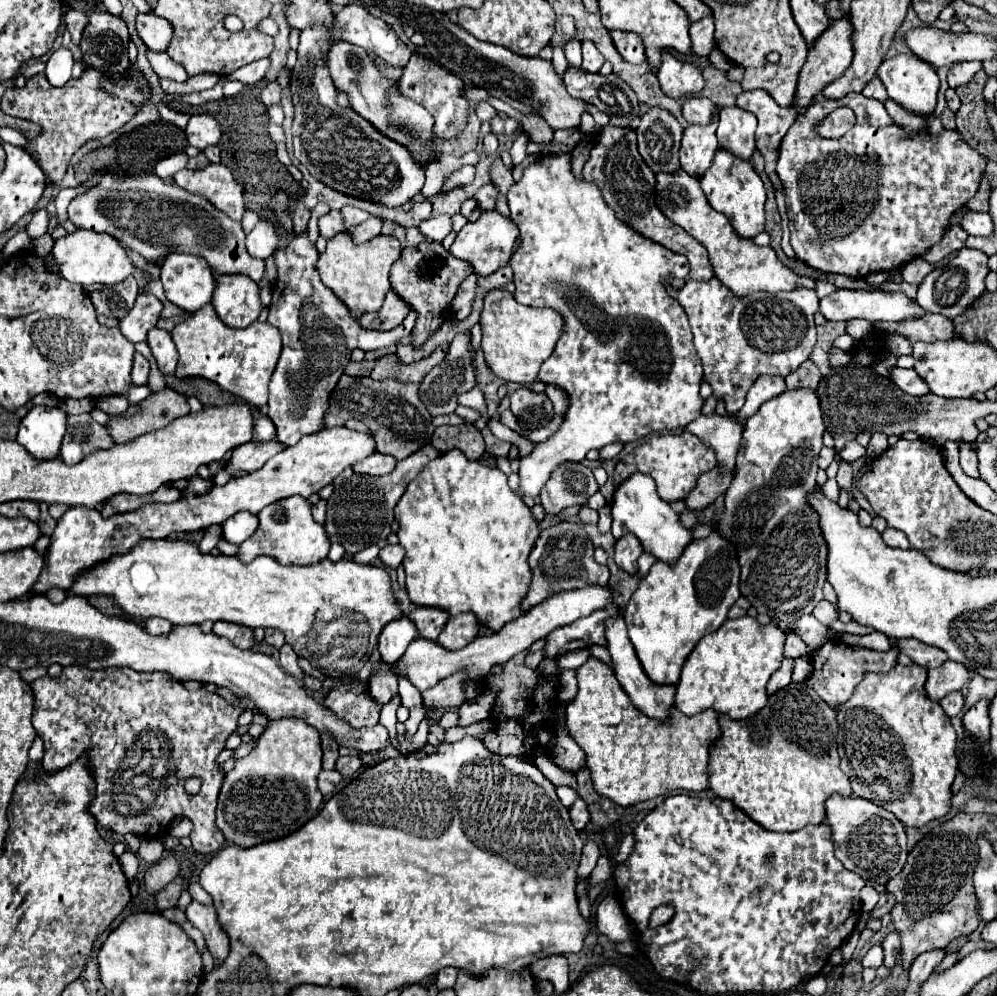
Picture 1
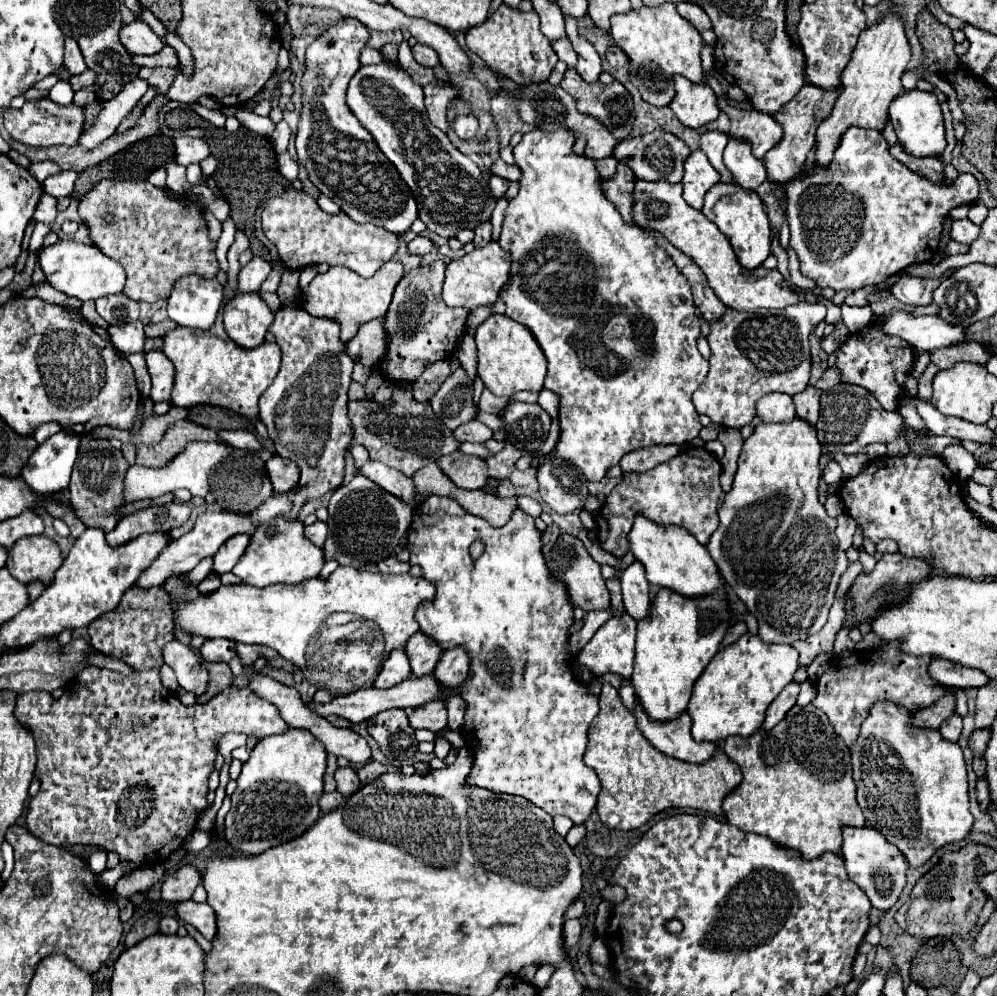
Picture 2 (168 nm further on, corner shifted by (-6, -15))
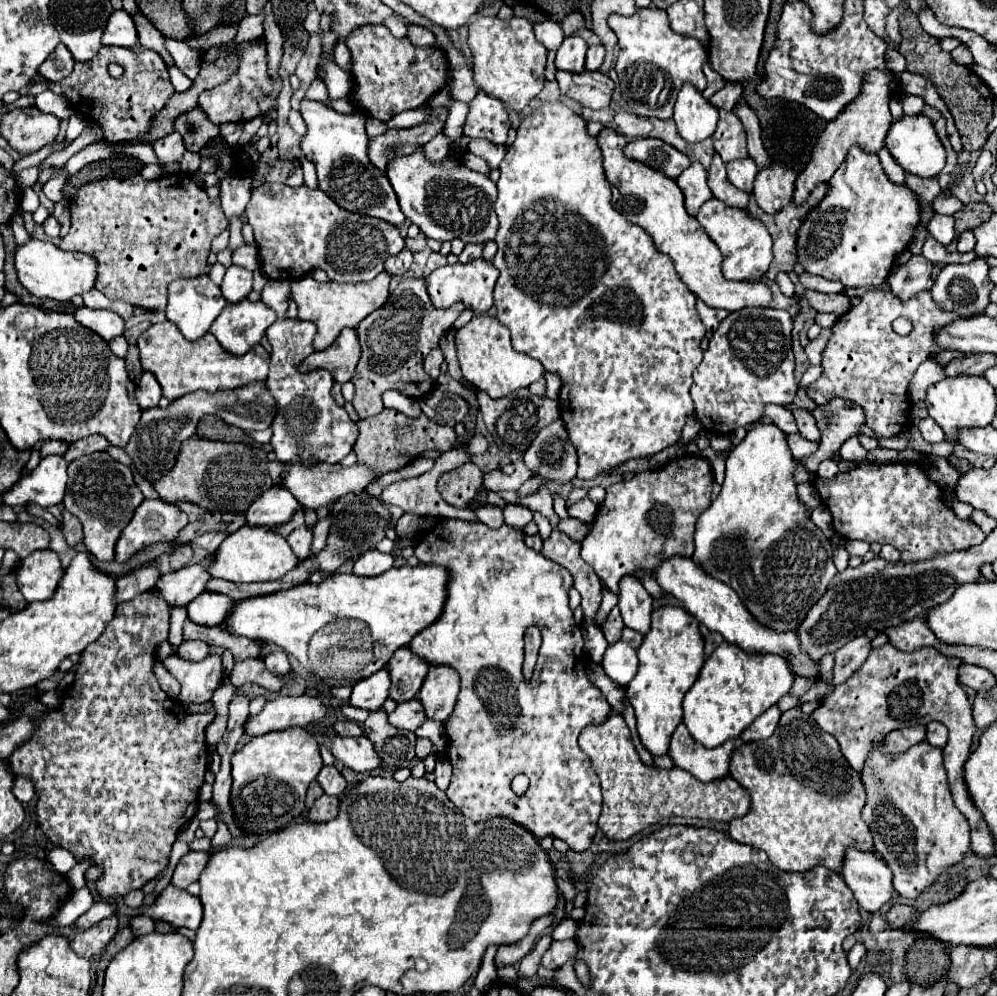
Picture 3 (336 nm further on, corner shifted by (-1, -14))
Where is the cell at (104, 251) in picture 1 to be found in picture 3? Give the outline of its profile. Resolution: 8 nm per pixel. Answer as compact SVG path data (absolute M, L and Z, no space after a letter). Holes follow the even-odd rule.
M31 238L27 244L17 248L15 268L19 274L19 282L37 298L53 298L59 302L67 302L77 294L85 294L95 286L99 262L91 254L83 252L67 252L61 250L53 242L41 242Z

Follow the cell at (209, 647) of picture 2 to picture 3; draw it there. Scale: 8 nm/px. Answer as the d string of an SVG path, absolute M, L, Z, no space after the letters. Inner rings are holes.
M183 640L183 644L179 646L179 650L177 650L177 654L181 656L181 658L185 658L185 660L191 660L191 662L199 662L199 660L203 660L207 654L209 654L209 644L205 644L205 642L185 642Z

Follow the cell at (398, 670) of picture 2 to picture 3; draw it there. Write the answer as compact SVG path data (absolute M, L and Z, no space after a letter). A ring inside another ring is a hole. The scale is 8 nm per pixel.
M381 668L373 676L359 680L353 686L353 694L351 694L349 704L357 706L357 708L367 708L367 710L379 710L389 696L389 688L391 688L389 670Z

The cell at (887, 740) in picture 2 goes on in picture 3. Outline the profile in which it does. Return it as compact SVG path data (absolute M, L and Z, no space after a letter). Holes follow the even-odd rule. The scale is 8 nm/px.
M885 740L875 742L865 760L865 768L861 772L863 790L867 792L867 802L863 806L863 820L871 828L875 850L887 860L893 870L893 886L901 896L917 898L935 878L959 862L969 848L969 824L967 818L957 810L951 798L951 790L947 784L947 772L943 768L943 750L931 746L927 740L911 746L909 750L889 756L885 750Z

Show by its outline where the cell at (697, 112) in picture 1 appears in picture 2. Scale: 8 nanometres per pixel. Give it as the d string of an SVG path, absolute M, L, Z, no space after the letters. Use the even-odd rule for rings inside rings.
M718 131L704 133L702 141L700 141L700 149L706 153L712 167L720 173L720 183L732 183L732 173L722 163L722 151L724 151L726 143L728 143L728 135L718 133Z

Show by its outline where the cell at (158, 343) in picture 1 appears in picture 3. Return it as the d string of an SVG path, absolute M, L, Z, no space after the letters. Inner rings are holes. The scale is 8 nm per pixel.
M143 372L135 396L137 396L137 402L139 402L141 408L153 408L153 406L157 406L159 398L161 398L161 386L153 378L151 372Z

